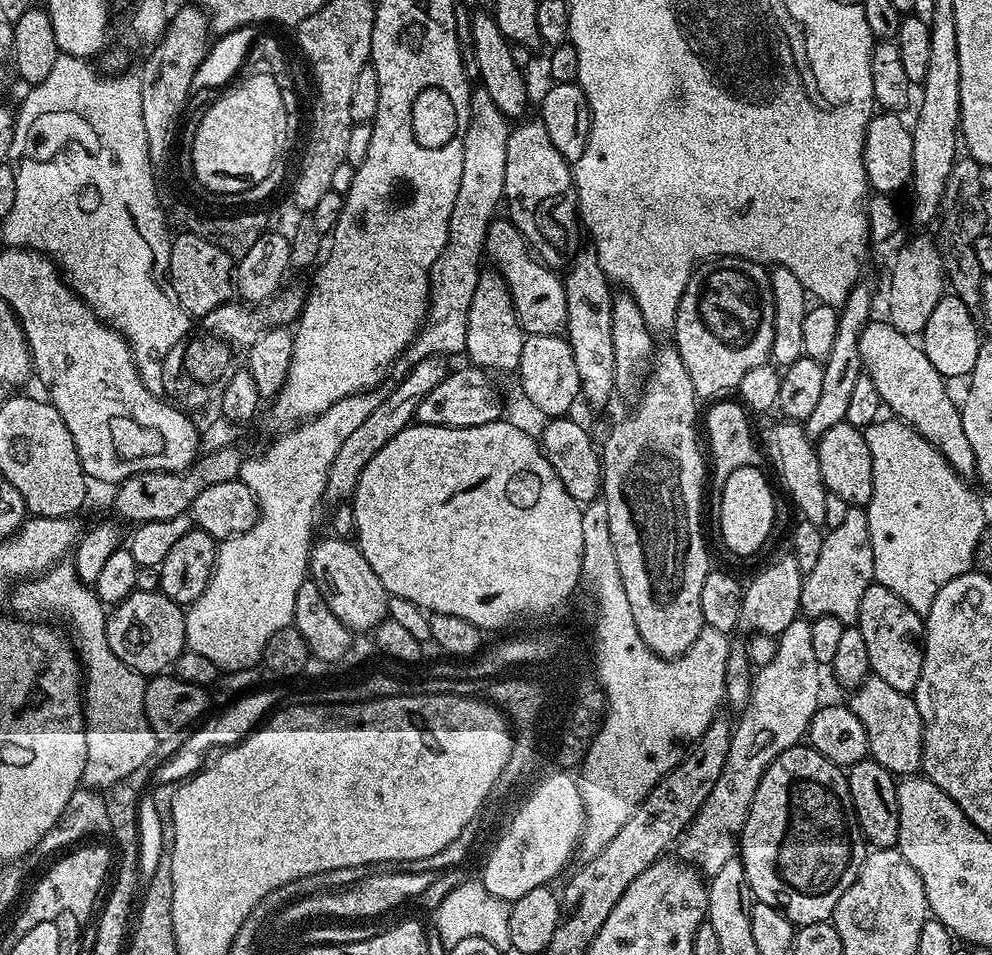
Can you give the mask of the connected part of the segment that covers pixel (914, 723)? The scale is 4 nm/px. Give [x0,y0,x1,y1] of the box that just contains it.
[850,675,924,778]

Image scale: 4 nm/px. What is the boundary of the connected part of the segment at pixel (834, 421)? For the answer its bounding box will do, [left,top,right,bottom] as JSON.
[802,282,872,441]

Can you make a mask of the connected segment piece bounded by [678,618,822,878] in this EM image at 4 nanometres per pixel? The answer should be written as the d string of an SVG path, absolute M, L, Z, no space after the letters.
M797 618L776 637L776 649L771 662L766 662L755 673L752 680L752 694L748 705L742 710L740 721L732 729L730 750L726 754L726 766L710 798L702 802L698 814L688 823L688 829L680 835L679 857L710 878L726 862L734 859L738 852L740 835L754 794L758 794L758 782L762 774L786 750L797 747L805 739L816 709L821 707L820 672L822 666L814 658L814 642L810 639L810 623Z

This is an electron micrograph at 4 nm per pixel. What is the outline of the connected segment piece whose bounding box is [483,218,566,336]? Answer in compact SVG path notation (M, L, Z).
M493 219L488 225L488 233L484 238L484 249L494 263L500 264L498 271L508 284L513 300L513 308L524 332L530 336L563 333L566 322L566 294L563 279L553 269L541 264L530 251L524 235L512 225L511 220Z

